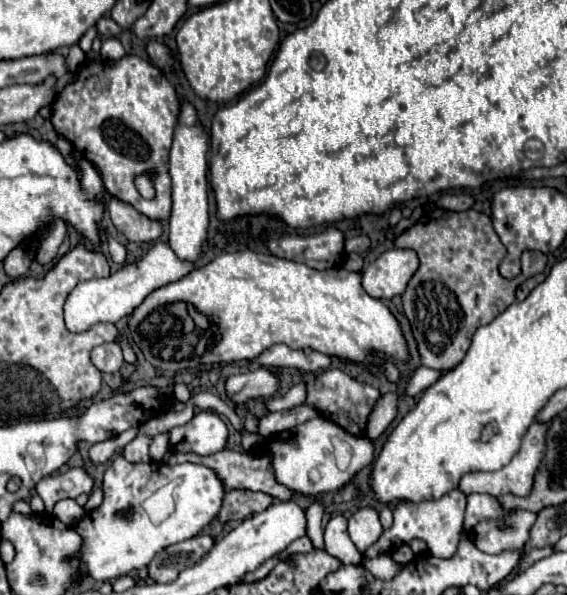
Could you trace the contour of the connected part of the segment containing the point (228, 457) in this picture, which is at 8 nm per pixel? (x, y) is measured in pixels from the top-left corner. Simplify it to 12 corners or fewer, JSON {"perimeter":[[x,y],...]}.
{"perimeter":[[220,450],[210,456],[166,452],[164,462],[204,464],[226,488],[276,500],[294,492],[274,480],[270,452]]}

